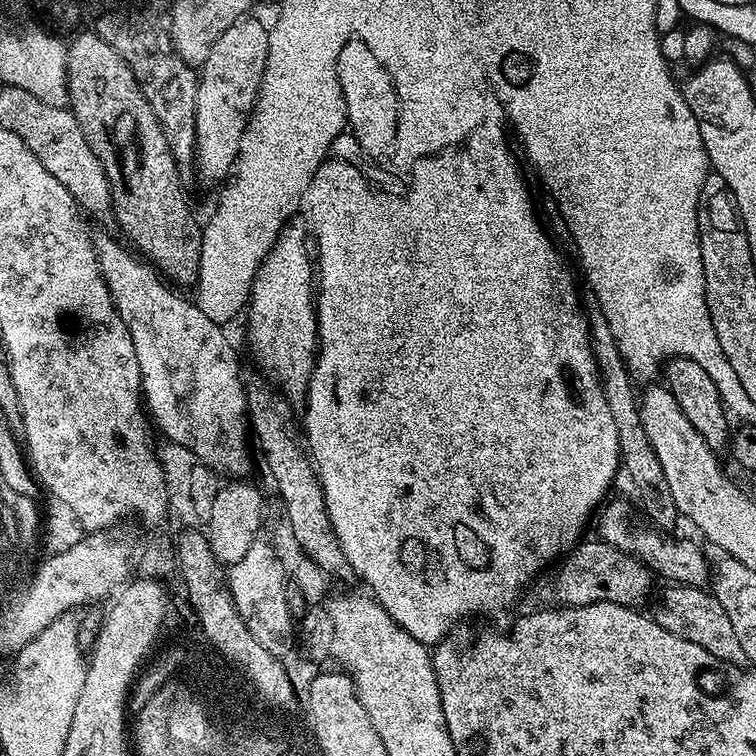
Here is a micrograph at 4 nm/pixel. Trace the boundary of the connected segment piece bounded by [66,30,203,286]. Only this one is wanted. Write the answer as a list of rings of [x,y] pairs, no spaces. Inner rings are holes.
[[[80,31],[84,32],[78,33],[66,48],[67,107],[78,118],[90,150],[94,150],[102,170],[106,170],[112,195],[111,215],[116,216],[121,230],[128,235],[127,243],[173,285],[195,285],[203,242],[202,224],[196,221],[184,197],[182,169],[174,154],[170,154],[166,134],[162,134],[162,126],[126,58],[97,32]]]

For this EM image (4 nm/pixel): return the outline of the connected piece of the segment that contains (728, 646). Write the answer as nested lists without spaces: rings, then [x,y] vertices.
[[[672,584],[658,596],[655,597],[656,612],[654,611],[658,626],[670,630],[670,634],[678,634],[678,638],[686,638],[686,642],[702,646],[702,650],[709,652],[721,665],[740,666],[745,663],[741,643],[738,642],[736,631],[733,631],[733,623],[711,591],[691,588],[685,584]]]

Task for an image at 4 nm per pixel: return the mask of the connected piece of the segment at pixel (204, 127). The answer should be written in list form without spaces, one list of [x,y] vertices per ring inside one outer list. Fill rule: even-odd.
[[[241,18],[212,44],[210,58],[198,72],[196,96],[197,134],[194,172],[206,183],[224,182],[239,158],[244,129],[252,116],[264,71],[267,68],[269,29],[253,18]]]

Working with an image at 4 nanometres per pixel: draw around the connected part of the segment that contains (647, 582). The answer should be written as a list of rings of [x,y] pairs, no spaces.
[[[599,538],[586,540],[568,549],[563,559],[555,565],[556,577],[553,580],[537,579],[535,581],[535,584],[537,583],[536,596],[544,600],[540,602],[548,606],[557,604],[577,608],[599,600],[609,600],[615,604],[640,606],[648,595],[649,597],[653,595],[654,573],[652,569],[646,567],[638,558],[604,543]]]

